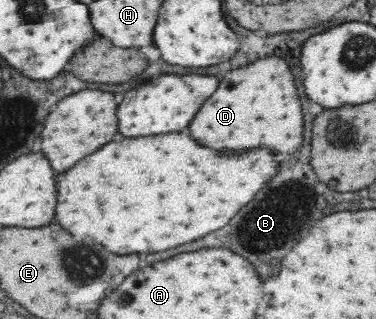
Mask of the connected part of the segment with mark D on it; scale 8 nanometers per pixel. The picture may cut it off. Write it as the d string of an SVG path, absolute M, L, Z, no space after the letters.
M264 58L226 72L214 94L192 118L188 130L200 146L218 152L244 154L262 146L274 154L296 152L302 146L302 112L292 72L280 58Z

